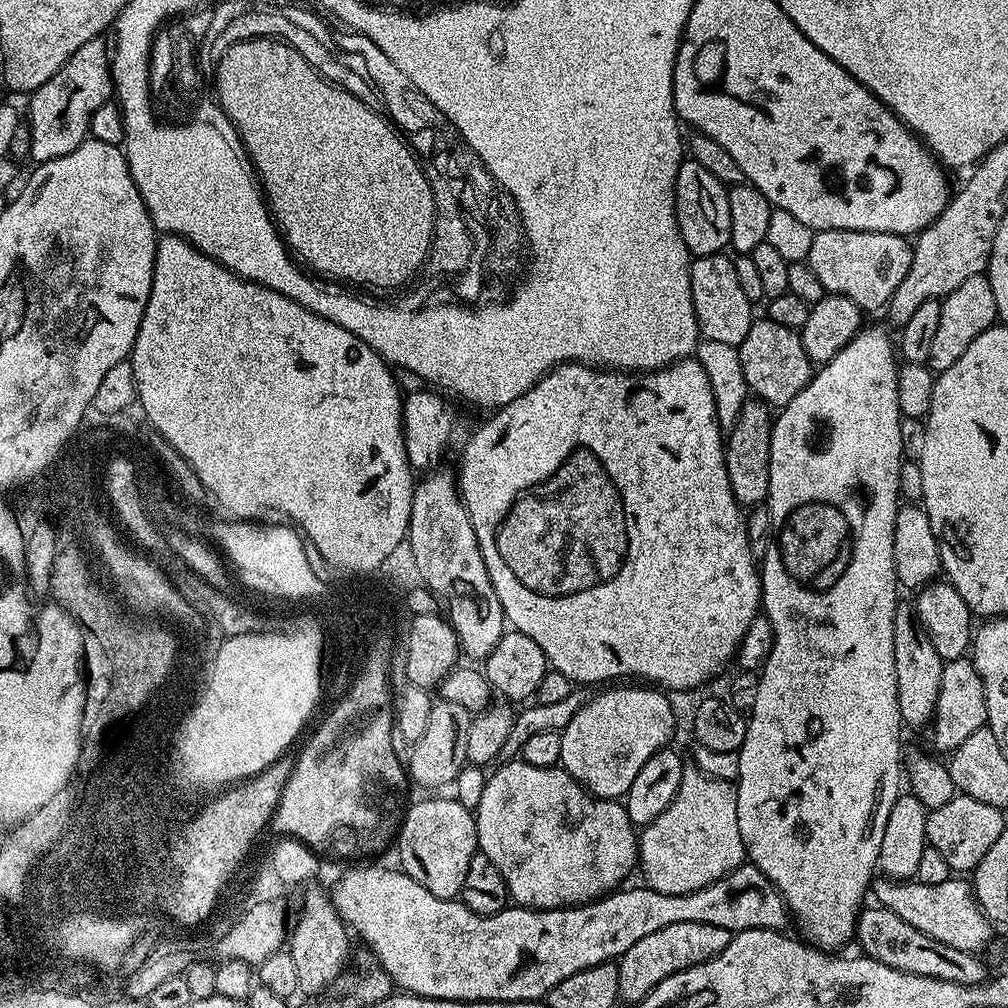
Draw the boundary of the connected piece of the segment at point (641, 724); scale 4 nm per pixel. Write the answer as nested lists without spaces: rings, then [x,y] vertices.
[[[640,687],[644,688],[612,688],[593,700],[591,697],[560,732],[562,754],[559,767],[569,772],[586,792],[591,792],[601,800],[627,797],[634,778],[638,778],[638,770],[642,770],[642,766],[646,766],[652,755],[665,747],[671,741],[668,739],[676,732],[676,712],[667,700],[669,697],[655,687]]]

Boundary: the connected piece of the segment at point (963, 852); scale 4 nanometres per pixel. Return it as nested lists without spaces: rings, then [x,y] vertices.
[[[953,795],[950,802],[929,811],[926,834],[931,851],[936,851],[956,871],[953,873],[971,873],[978,866],[978,862],[986,858],[986,850],[990,850],[990,846],[998,842],[998,834],[1002,834],[1006,827],[1004,816],[1001,809],[986,806],[986,802],[978,802],[978,798]]]

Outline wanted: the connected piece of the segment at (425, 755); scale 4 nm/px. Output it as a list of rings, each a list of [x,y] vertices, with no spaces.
[[[437,699],[430,710],[430,719],[426,722],[426,730],[422,738],[414,742],[414,746],[406,756],[406,772],[411,783],[421,784],[424,788],[436,790],[443,783],[457,779],[459,772],[466,768],[466,733],[470,730],[472,716],[458,702]]]

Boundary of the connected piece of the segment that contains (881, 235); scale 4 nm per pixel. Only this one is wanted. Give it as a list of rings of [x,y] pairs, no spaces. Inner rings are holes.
[[[831,228],[815,233],[806,263],[825,293],[850,298],[865,313],[885,307],[898,290],[898,282],[906,278],[912,261],[912,244],[898,234],[889,232],[863,232]]]

